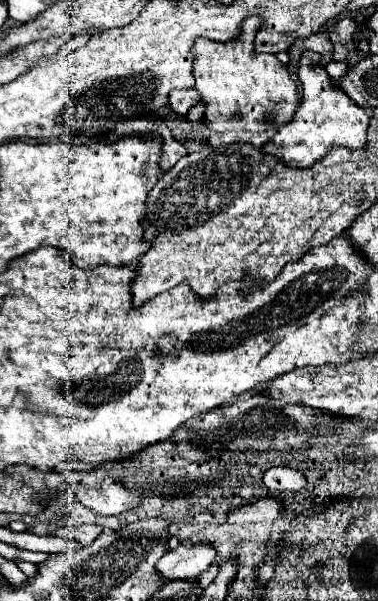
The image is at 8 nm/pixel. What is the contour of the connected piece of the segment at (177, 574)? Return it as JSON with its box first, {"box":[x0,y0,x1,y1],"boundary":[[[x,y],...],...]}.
{"box":[158,543,216,581],"boundary":[[[180,543],[176,549],[168,551],[162,561],[158,561],[158,571],[162,573],[162,581],[192,579],[206,571],[214,557],[216,551],[210,545],[188,547],[188,543]]]}

